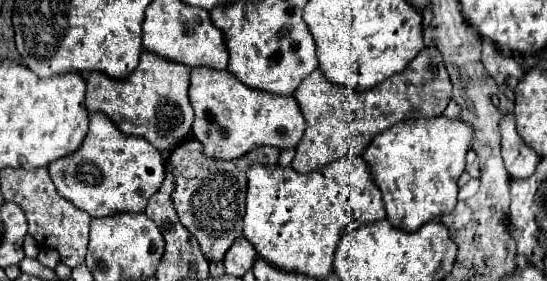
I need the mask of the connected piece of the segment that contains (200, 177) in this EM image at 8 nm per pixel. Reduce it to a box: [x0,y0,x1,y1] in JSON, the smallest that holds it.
[165,139,279,261]

